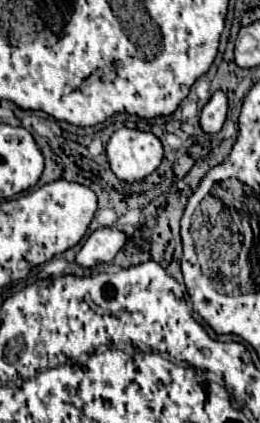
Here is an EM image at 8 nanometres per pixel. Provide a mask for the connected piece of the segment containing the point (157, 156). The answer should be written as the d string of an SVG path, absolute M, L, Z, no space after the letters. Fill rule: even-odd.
M122 127L112 133L106 155L110 169L120 181L136 183L154 173L162 163L162 143L152 133Z

